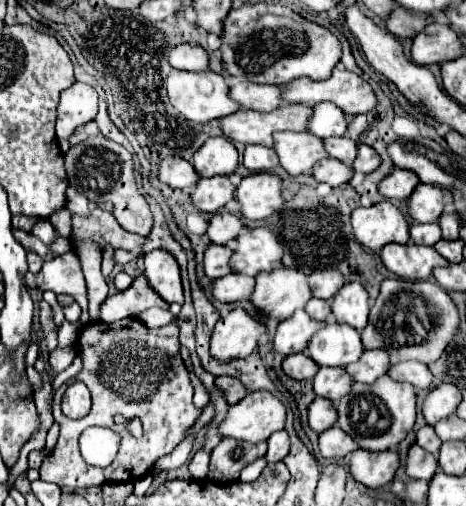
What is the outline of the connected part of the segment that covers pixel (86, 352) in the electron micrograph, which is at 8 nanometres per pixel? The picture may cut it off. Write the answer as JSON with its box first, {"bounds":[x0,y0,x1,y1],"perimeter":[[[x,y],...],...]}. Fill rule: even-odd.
{"bounds":[40,317,200,487],"perimeter":[[[126,317],[110,325],[94,321],[82,327],[76,351],[82,357],[82,371],[64,383],[54,395],[54,421],[60,425],[60,439],[54,451],[46,453],[40,467],[40,479],[56,483],[60,487],[98,487],[102,483],[126,483],[138,481],[154,469],[154,463],[172,453],[176,445],[184,439],[184,433],[196,423],[200,411],[192,405],[194,387],[190,383],[190,373],[184,367],[178,349],[178,323],[172,321],[164,327],[150,329],[136,317]],[[74,381],[90,385],[92,409],[84,419],[68,419],[60,411],[60,399],[66,387]],[[114,415],[124,415],[126,419],[140,417],[144,425],[144,437],[134,439],[130,433],[120,433],[120,425],[114,423]],[[88,425],[104,425],[116,429],[122,435],[122,447],[114,463],[106,469],[94,469],[84,463],[78,451],[78,437]]]}

